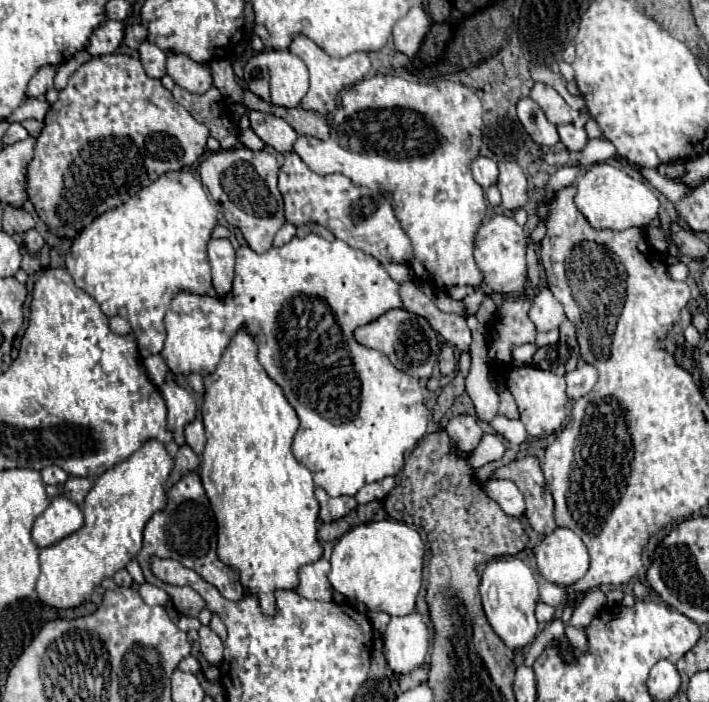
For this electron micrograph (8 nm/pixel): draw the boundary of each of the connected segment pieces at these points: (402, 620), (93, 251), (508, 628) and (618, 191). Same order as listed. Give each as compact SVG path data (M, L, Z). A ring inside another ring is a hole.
M418 613L392 617L384 629L386 665L396 675L408 675L424 663L428 653L428 629Z
M190 171L166 173L166 175L162 175L158 181L154 181L152 185L148 185L146 189L142 189L140 193L136 193L134 197L130 197L128 201L124 201L120 207L110 209L110 211L102 213L100 217L96 217L96 219L74 239L70 251L66 253L66 269L68 269L68 273L72 275L74 283L76 283L82 291L86 291L90 297L96 299L96 303L100 305L100 309L102 309L102 313L104 313L106 317L120 315L120 317L128 319L128 323L132 325L134 335L138 337L138 347L140 347L142 357L150 357L150 355L156 355L156 353L162 351L162 347L164 347L164 335L166 335L166 331L164 331L164 313L166 313L166 309L168 309L172 297L174 297L180 289L186 289L186 291L190 291L190 293L200 293L200 295L210 293L210 289L212 289L212 277L210 277L210 265L208 265L206 245L208 245L208 241L210 241L212 229L216 227L216 213L218 213L218 211L216 211L216 207L210 203L208 195L206 195L206 191L204 191L204 185L200 183L200 179L196 179L194 173L190 173Z
M506 557L490 561L482 573L480 593L486 619L506 647L522 649L534 641L538 633L538 621L534 617L534 607L538 601L538 579L522 559Z
M610 163L592 165L580 177L580 189L574 197L574 203L594 229L614 229L614 231L624 231L630 227L646 227L658 215L660 207L650 185L632 179L628 173Z

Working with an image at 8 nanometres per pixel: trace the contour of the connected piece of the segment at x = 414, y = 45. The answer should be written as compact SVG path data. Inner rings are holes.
M414 5L406 17L402 17L396 25L394 25L394 47L396 51L408 55L410 59L418 53L420 45L422 45L426 31L430 29L432 19L430 15L420 7Z

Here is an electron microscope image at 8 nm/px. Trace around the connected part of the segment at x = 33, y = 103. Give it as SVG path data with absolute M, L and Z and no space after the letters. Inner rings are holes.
M28 97L24 105L20 105L10 117L8 121L26 121L26 119L36 119L36 121L44 121L44 115L48 111L50 103L48 101L38 101L34 97Z

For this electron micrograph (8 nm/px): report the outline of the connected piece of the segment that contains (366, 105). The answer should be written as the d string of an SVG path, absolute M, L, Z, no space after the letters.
M406 67L392 69L391 73L378 73L365 77L358 81L354 87L350 87L344 95L342 101L334 113L332 119L332 135L328 141L320 141L320 139L312 139L312 137L298 137L298 141L294 143L294 151L300 155L300 159L318 175L328 175L328 173L342 173L346 175L354 185L360 187L370 187L370 189L378 189L382 193L390 193L392 195L392 205L394 205L394 213L402 225L402 229L406 231L406 235L412 241L412 255L418 263L422 263L424 269L414 269L414 281L416 283L428 283L434 289L442 289L448 291L456 285L472 285L478 287L482 281L482 275L474 263L472 251L474 251L474 233L480 227L480 223L484 221L486 215L486 197L484 197L484 189L472 179L472 171L470 165L472 161L478 157L480 151L480 139L482 139L482 113L484 113L484 103L478 97L478 93L474 89L470 89L464 83L464 73L468 70L462 70L454 74L448 74L434 79L425 79L408 71Z

